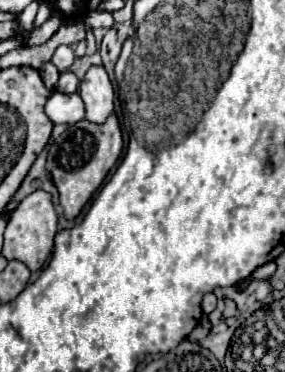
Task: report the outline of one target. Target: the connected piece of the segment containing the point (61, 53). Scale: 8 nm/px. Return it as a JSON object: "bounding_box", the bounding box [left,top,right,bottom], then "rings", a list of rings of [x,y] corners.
{"bounding_box":[52,44,74,72],"rings":[[[68,44],[58,46],[56,52],[54,52],[54,56],[52,56],[52,62],[54,62],[54,66],[56,66],[60,72],[68,70],[68,68],[72,66],[72,62],[74,62],[74,52],[72,52],[72,48],[70,48]]]}

